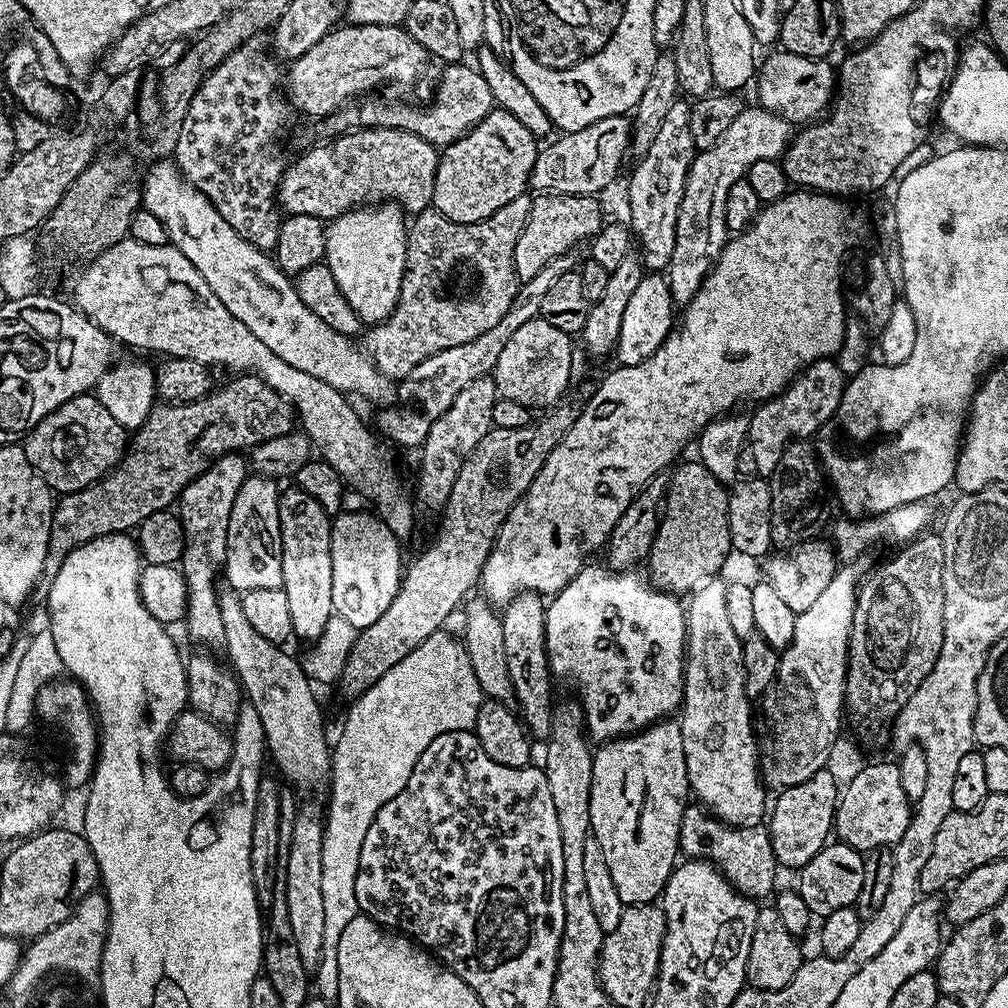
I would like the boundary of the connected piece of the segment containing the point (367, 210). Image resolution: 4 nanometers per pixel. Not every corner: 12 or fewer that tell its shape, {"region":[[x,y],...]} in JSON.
{"region":[[391,202],[344,212],[324,260],[365,325],[394,310],[408,228]]}

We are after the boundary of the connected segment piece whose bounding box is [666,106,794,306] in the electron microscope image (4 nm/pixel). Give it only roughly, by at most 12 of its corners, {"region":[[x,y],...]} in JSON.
{"region":[[746,106],[688,171],[666,275],[687,306],[730,239],[726,194],[793,125]]}

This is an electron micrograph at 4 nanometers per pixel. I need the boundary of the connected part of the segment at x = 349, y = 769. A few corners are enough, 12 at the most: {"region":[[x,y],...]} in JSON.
{"region":[[441,630],[351,701],[331,749],[317,995],[359,915],[370,822],[486,697]]}

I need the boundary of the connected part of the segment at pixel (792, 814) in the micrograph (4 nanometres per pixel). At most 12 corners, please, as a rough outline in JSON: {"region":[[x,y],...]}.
{"region":[[825,770],[779,793],[766,820],[781,869],[834,832],[841,785]]}

